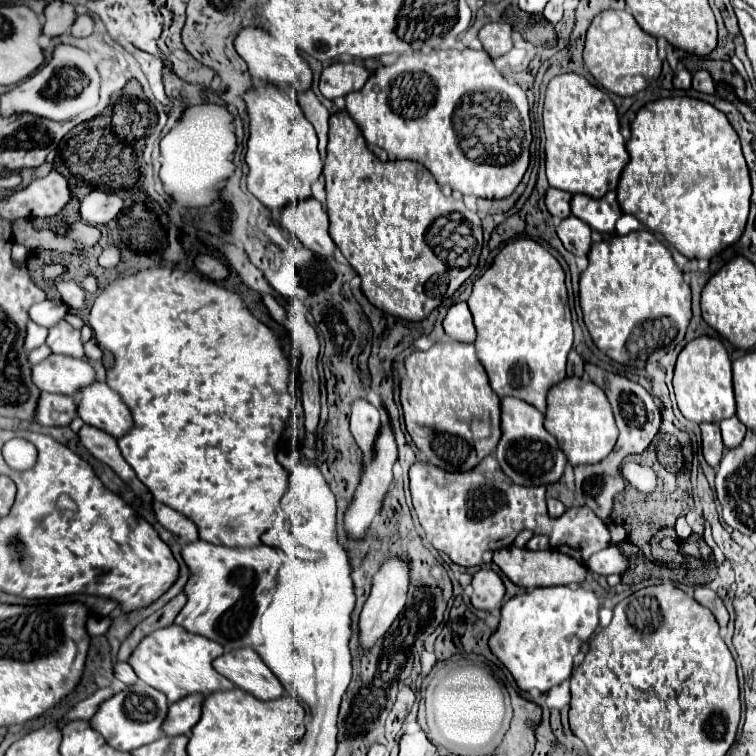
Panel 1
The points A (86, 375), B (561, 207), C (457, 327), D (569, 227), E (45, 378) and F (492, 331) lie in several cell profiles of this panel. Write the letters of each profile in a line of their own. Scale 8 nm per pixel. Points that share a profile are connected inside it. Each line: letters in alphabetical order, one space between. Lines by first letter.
A E
B
C
D
F

